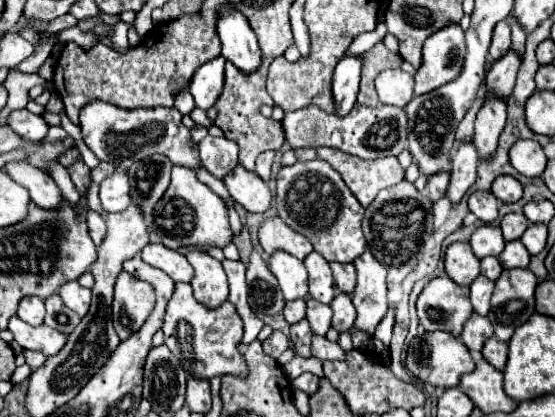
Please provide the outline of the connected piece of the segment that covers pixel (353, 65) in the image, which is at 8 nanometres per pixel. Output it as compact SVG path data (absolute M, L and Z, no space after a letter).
M344 56L336 66L336 74L332 78L332 96L338 116L346 116L356 104L360 70L362 70L360 56Z

